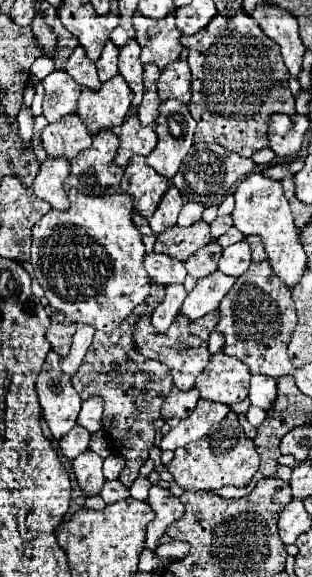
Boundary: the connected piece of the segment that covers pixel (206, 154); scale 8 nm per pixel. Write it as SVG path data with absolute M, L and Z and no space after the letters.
M194 144L190 148L190 154L182 160L182 170L172 178L172 184L180 190L184 200L202 202L204 206L218 206L222 198L226 198L228 188L232 188L238 180L252 174L256 170L256 164L252 158L242 158L240 154L224 150L220 144Z

